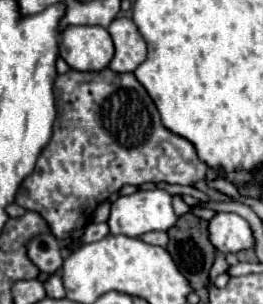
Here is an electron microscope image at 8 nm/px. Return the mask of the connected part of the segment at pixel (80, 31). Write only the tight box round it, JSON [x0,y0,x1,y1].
[61,25,113,71]

